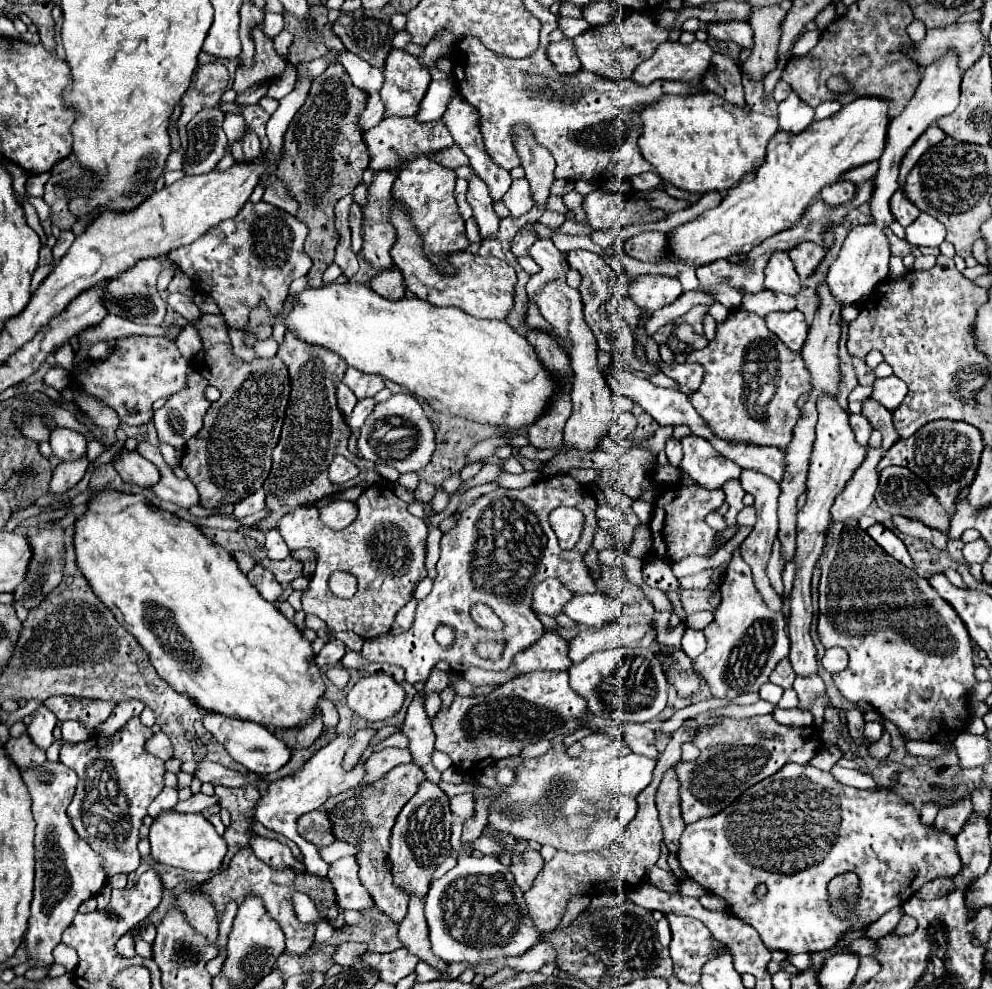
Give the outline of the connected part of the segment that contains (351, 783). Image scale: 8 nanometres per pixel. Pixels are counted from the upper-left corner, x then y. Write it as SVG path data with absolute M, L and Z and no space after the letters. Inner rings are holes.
M340 734L340 736L336 736L330 744L326 744L322 750L318 750L294 776L286 776L286 778L280 778L280 780L272 782L272 784L268 786L268 796L260 802L260 806L258 806L258 810L256 810L256 816L254 816L254 818L256 818L258 822L262 822L266 828L270 828L270 830L274 830L274 832L280 832L280 834L284 834L286 838L294 840L294 842L300 846L302 854L304 854L306 872L316 874L316 876L322 876L322 878L326 878L330 864L326 864L326 862L322 860L320 850L318 850L314 844L310 844L306 838L302 838L302 836L298 834L298 830L296 830L298 824L296 824L296 822L298 822L298 818L300 818L302 814L312 812L312 810L318 810L320 804L324 804L328 798L340 794L340 792L346 792L346 790L350 790L350 788L356 788L356 786L362 782L362 778L364 778L364 774L366 774L366 770L364 770L364 764L366 764L366 762L364 762L364 760L358 760L356 766L350 768L350 770L346 770L346 768L342 766L342 760L344 760L346 750L348 750L350 746L352 746L350 734Z

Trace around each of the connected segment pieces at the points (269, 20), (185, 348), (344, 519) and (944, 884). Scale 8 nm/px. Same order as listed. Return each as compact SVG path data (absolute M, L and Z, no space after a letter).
M266 12L266 18L264 18L264 32L266 32L266 36L274 38L274 36L276 36L282 28L284 28L282 14L276 14L276 12Z
M188 324L188 326L182 330L182 334L180 334L178 340L176 340L176 346L178 346L180 354L182 354L186 360L190 360L190 358L200 350L200 336L198 336L198 332L194 330L192 324Z
M334 500L332 504L320 508L320 522L332 530L344 530L356 518L354 502Z
M936 878L932 882L926 882L918 892L916 892L916 898L922 898L922 900L932 900L932 898L938 898L938 896L944 896L950 888L950 882L948 880L942 880L942 878Z

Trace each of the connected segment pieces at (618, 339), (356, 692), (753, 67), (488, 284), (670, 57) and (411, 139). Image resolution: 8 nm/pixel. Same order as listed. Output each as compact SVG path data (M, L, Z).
M570 250L570 252L566 252L566 260L568 260L570 268L578 270L582 276L580 296L584 302L584 320L596 334L598 348L614 354L614 366L630 366L630 368L642 370L646 376L656 372L656 368L650 362L638 362L632 354L634 334L632 334L632 328L626 324L626 320L616 312L618 298L614 296L614 286L616 286L618 278L616 278L616 272L610 268L610 264L602 256L588 252L588 250Z
M386 674L360 678L348 692L348 706L364 720L376 722L392 718L404 702L404 688Z
M766 6L752 10L748 24L754 30L754 48L746 62L742 62L742 72L748 80L762 80L777 64L780 40L780 20L784 20L786 10L780 6Z
M392 198L390 222L396 228L396 242L390 254L396 268L404 274L406 288L414 292L418 298L424 298L436 306L458 306L476 318L504 320L514 304L512 302L514 284L516 284L514 268L494 256L480 258L468 252L456 252L448 256L448 264L452 264L454 274L440 272L440 268L432 260L428 260L428 256L424 254L424 248L422 248L424 240L420 232L416 232L416 228L412 226L412 216L408 216L408 210L404 208L406 206L400 200Z
M666 40L648 60L636 68L632 80L644 86L652 84L654 80L680 80L700 84L710 68L712 54L714 52L708 42L694 40L692 44L682 44L678 40Z
M384 118L376 128L370 128L364 134L364 142L370 150L370 168L372 172L382 170L402 170L406 164L410 164L416 156L432 156L436 152L442 152L444 148L452 148L454 140L444 128L442 122L438 124L420 124L414 118Z

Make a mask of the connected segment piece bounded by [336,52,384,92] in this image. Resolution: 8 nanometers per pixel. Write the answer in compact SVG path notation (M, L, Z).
M342 52L342 54L338 54L336 62L340 62L340 64L348 70L350 80L352 80L358 88L362 88L362 90L366 90L366 92L380 92L380 88L382 88L382 84L384 84L382 70L374 68L372 64L364 62L362 58L358 58L358 56L352 54L352 52Z

